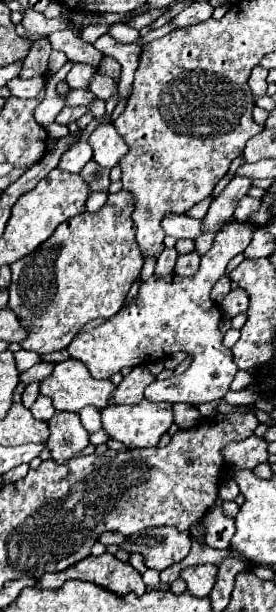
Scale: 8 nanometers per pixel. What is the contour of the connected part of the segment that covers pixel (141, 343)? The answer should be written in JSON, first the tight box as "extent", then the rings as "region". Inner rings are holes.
{"extent":[68,221,254,405],"region":[[[232,221],[224,225],[216,233],[210,251],[202,255],[200,269],[194,277],[180,277],[176,273],[166,277],[148,277],[140,283],[138,295],[126,309],[120,309],[106,323],[72,339],[72,343],[68,345],[70,357],[82,361],[94,379],[110,379],[124,367],[148,365],[152,361],[158,361],[160,355],[186,351],[192,355],[190,393],[178,393],[180,397],[164,395],[164,401],[186,401],[192,405],[220,401],[228,393],[230,383],[236,375],[236,363],[232,361],[230,349],[220,343],[222,333],[218,331],[218,323],[222,319],[222,313],[218,305],[210,299],[210,289],[224,275],[228,261],[248,247],[252,233],[254,225],[250,223]]]}

